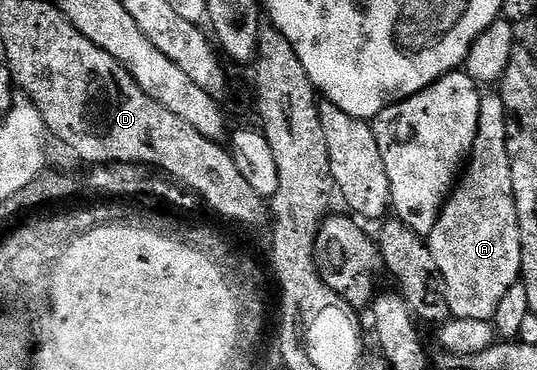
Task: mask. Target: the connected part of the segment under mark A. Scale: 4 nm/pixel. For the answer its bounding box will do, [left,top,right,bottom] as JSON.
[428,94,520,321]

